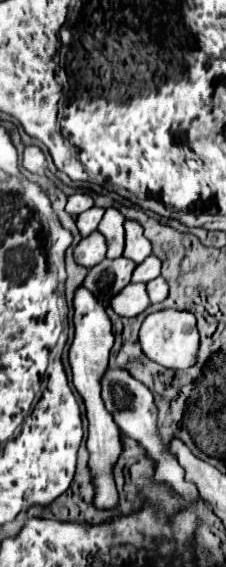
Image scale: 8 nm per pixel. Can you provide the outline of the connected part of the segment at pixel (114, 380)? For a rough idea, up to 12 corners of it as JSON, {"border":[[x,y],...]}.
{"border":[[128,370],[104,372],[106,410],[156,460],[154,480],[188,500],[176,456],[156,428],[152,392]]}

